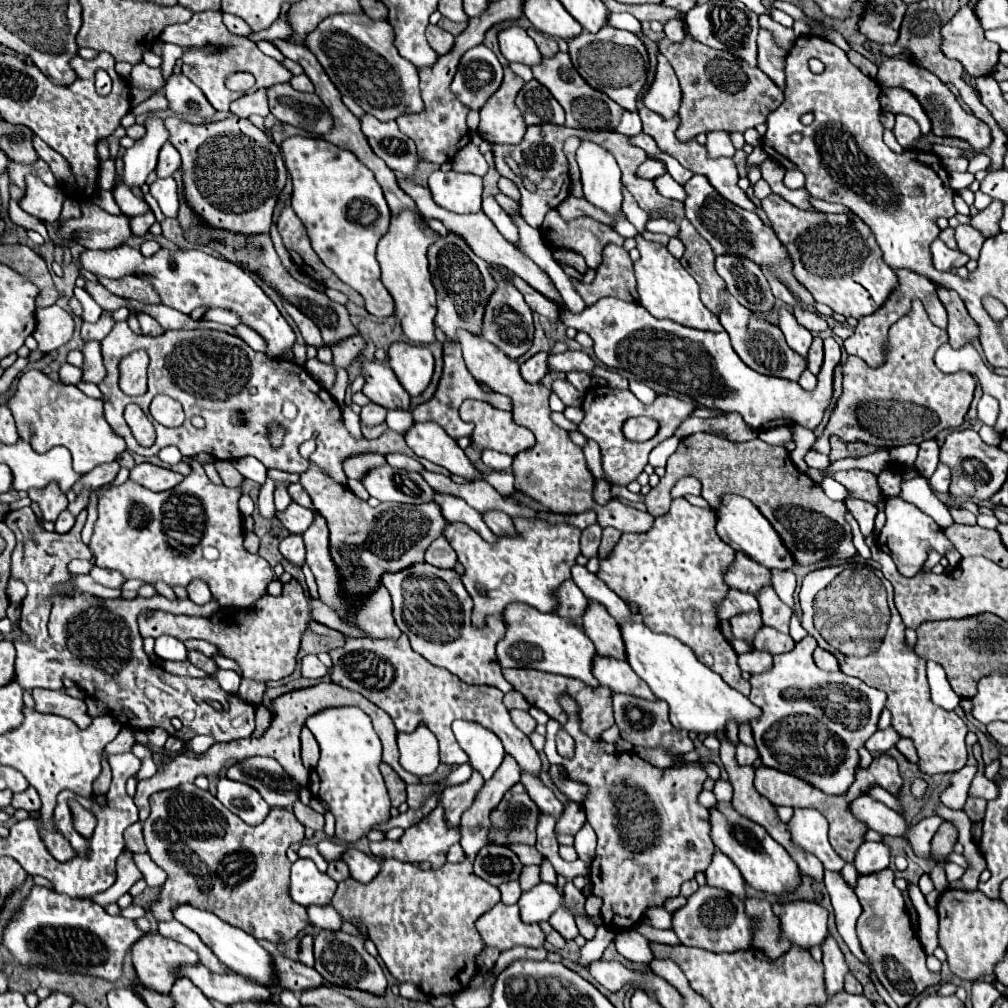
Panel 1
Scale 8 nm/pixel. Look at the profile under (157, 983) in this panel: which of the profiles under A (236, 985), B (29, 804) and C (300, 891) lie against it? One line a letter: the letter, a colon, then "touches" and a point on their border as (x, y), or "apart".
A: touches (179, 963)
B: apart
C: apart

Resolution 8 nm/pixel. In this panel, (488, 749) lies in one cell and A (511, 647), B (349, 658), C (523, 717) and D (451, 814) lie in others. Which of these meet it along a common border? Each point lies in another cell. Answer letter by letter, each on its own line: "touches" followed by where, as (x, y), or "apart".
A: apart
B: touches (479, 724)
C: apart
D: touches (479, 774)

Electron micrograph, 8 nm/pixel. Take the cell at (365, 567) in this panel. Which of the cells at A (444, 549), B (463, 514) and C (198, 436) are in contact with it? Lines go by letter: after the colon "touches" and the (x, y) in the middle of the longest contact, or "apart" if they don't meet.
A: touches (428, 546)
B: touches (440, 511)
C: touches (325, 472)

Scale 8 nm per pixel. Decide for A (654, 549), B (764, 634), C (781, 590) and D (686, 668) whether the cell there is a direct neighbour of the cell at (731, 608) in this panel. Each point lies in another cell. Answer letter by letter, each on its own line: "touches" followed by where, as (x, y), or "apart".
A: touches (718, 606)
B: apart
C: apart
D: apart

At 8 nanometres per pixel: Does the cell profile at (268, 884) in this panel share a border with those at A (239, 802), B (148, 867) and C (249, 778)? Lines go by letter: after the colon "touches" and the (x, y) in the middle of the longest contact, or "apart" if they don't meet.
A: touches (239, 816)
B: touches (158, 866)
C: touches (278, 806)

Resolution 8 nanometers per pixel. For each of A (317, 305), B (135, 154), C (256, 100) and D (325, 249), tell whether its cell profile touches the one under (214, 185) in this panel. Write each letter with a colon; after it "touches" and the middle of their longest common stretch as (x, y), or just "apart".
A: touches (203, 221)
B: touches (167, 130)
C: touches (239, 116)
D: touches (284, 163)

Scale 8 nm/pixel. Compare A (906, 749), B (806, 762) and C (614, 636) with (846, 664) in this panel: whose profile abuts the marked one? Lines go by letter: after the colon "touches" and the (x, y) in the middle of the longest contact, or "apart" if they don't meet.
A: touches (912, 745)
B: touches (866, 683)
C: apart

